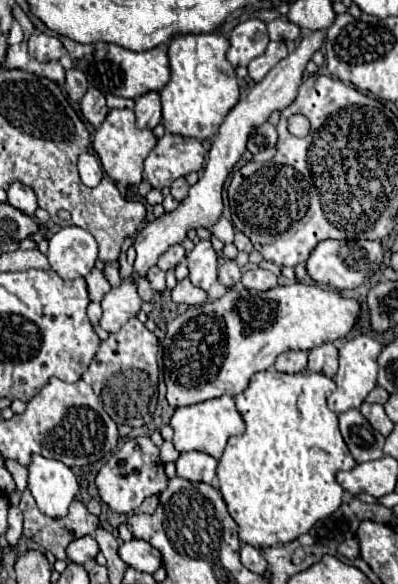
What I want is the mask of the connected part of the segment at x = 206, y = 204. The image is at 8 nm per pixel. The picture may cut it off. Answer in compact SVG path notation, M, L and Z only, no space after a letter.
M312 32L310 36L306 36L300 46L296 48L296 52L292 52L290 56L286 56L282 62L278 62L262 82L256 82L254 88L250 90L250 94L246 96L246 100L240 100L224 118L218 136L212 140L212 148L208 154L208 162L204 172L200 174L198 182L194 186L190 186L188 196L178 204L176 210L166 212L164 216L156 218L154 222L148 222L138 234L136 234L136 262L134 262L134 270L144 276L148 272L150 266L154 266L158 262L158 258L174 244L182 244L186 238L186 232L190 228L210 228L214 226L224 210L224 202L222 202L222 186L232 170L232 166L242 158L242 154L246 152L246 142L250 132L254 132L262 122L268 120L268 116L274 110L282 110L286 108L298 94L298 84L302 82L302 74L304 74L304 66L306 62L312 58L312 54L320 48L324 40L324 32Z

